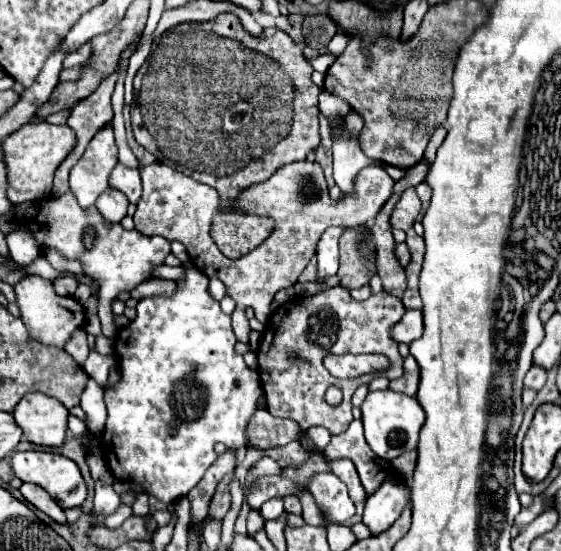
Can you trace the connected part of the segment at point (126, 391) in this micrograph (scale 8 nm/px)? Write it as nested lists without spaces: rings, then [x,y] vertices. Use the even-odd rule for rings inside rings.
[[[182,262],[184,266],[184,276],[180,280],[176,280],[176,292],[172,296],[164,296],[164,294],[158,294],[158,296],[148,296],[148,298],[142,298],[136,306],[138,314],[136,318],[124,328],[120,330],[116,336],[114,336],[114,356],[118,358],[118,366],[120,366],[120,380],[106,388],[106,394],[104,394],[104,400],[106,400],[106,408],[108,408],[108,418],[106,418],[106,428],[100,436],[100,448],[102,448],[102,456],[104,460],[108,462],[114,478],[118,480],[124,480],[124,482],[138,482],[146,488],[148,494],[156,496],[160,502],[164,504],[172,504],[174,500],[186,496],[204,476],[204,472],[214,464],[216,460],[216,452],[214,452],[214,446],[218,442],[230,446],[230,448],[240,448],[240,446],[246,446],[246,424],[250,420],[250,416],[256,412],[256,402],[258,398],[264,394],[262,392],[262,384],[260,384],[260,378],[256,374],[256,370],[250,370],[242,358],[242,354],[238,354],[234,350],[236,346],[236,336],[232,332],[232,320],[230,316],[226,316],[222,310],[220,310],[220,304],[208,296],[208,278],[190,262]]]

